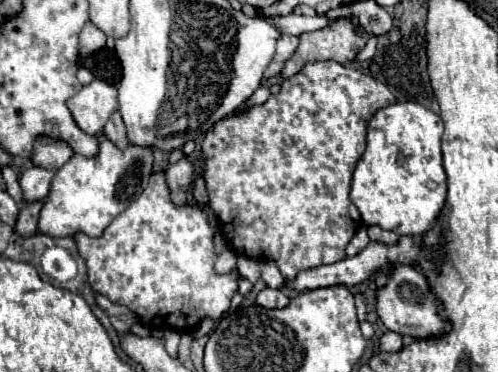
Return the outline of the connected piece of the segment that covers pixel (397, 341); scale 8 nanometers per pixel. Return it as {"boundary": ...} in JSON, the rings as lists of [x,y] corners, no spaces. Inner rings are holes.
{"boundary":[[[389,331],[381,337],[381,351],[391,351],[393,353],[393,351],[399,351],[401,347],[403,347],[403,339],[401,339],[399,333]]]}

